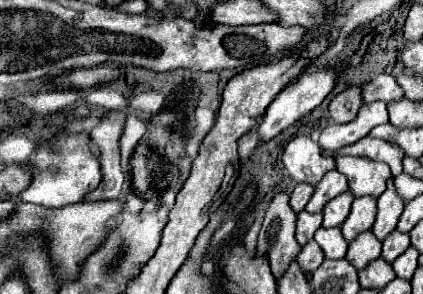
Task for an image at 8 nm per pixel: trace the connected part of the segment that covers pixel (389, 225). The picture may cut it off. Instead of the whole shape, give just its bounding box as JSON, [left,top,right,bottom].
[372,177,404,241]

